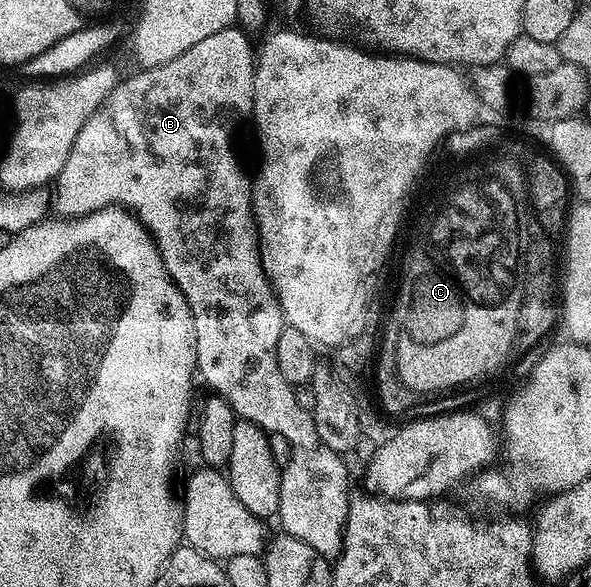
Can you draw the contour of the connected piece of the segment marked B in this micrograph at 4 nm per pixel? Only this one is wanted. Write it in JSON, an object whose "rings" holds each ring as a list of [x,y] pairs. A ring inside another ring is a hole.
{"rings":[[[235,25],[226,27],[222,32],[214,32],[214,36],[206,36],[206,40],[198,40],[194,48],[186,48],[182,56],[174,56],[174,60],[166,60],[166,64],[149,66],[138,70],[138,74],[124,79],[117,83],[117,86],[108,94],[108,98],[94,116],[82,126],[82,132],[74,140],[70,148],[70,156],[66,164],[62,164],[62,172],[54,179],[51,187],[52,198],[50,206],[59,217],[65,219],[84,218],[95,210],[105,210],[107,206],[117,205],[129,212],[134,212],[140,219],[142,225],[152,235],[152,241],[156,243],[158,252],[166,264],[166,272],[176,287],[186,296],[190,304],[190,312],[194,316],[194,336],[196,337],[196,369],[199,377],[204,377],[204,382],[209,386],[209,391],[215,392],[219,397],[225,398],[232,405],[232,411],[243,421],[252,422],[255,426],[261,426],[266,433],[286,436],[290,440],[292,455],[290,464],[286,464],[280,471],[280,513],[278,522],[281,522],[283,533],[302,540],[302,544],[310,544],[314,552],[318,552],[323,558],[335,560],[340,557],[340,549],[344,543],[344,525],[348,519],[348,466],[341,455],[334,453],[326,444],[322,444],[322,436],[318,436],[318,428],[314,424],[312,414],[302,408],[296,399],[294,387],[282,376],[278,368],[278,336],[282,336],[285,328],[284,313],[276,293],[268,283],[266,272],[262,268],[260,259],[260,233],[256,231],[256,219],[252,212],[252,184],[250,174],[244,171],[240,163],[240,154],[236,151],[236,133],[240,130],[240,121],[246,118],[246,112],[251,111],[254,100],[254,72],[256,71],[257,51],[254,49],[254,42],[248,38],[249,35],[243,29]]]}

